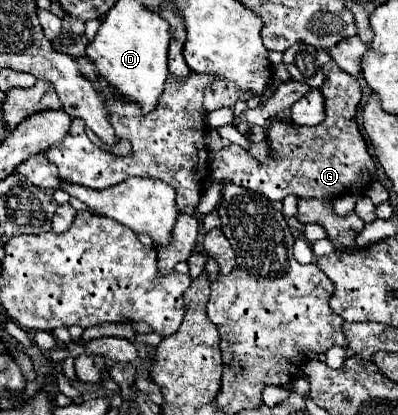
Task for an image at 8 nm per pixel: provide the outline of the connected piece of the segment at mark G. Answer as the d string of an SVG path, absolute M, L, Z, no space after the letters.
M328 61L322 71L326 79L320 91L324 95L326 117L320 125L296 127L294 123L276 119L270 123L270 157L266 163L258 163L250 151L238 145L228 145L210 155L210 177L248 187L270 201L280 201L286 195L336 201L342 195L350 195L352 189L362 183L364 173L374 181L376 167L356 123L356 107L362 97L360 85L334 61Z

